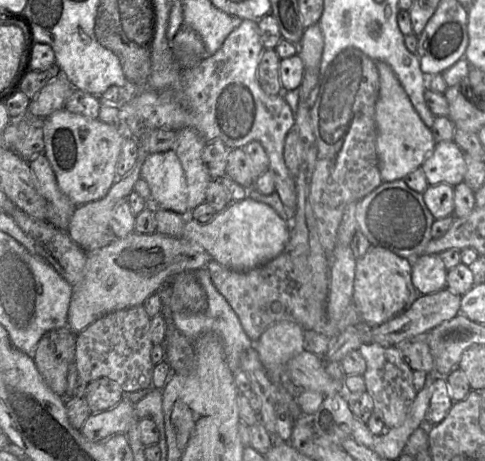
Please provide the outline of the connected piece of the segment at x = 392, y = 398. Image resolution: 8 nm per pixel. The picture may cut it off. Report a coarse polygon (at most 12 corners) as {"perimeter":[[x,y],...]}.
{"perimeter":[[363,343],[363,378],[386,429],[400,426],[417,395],[395,346]]}

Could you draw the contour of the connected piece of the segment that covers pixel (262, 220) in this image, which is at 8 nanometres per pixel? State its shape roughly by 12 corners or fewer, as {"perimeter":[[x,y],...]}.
{"perimeter":[[249,196],[180,238],[247,271],[286,248],[290,223]]}

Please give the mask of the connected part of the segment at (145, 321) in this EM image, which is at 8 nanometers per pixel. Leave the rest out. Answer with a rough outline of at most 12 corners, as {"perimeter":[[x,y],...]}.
{"perimeter":[[143,306],[107,314],[76,336],[89,383],[153,388],[151,318]]}

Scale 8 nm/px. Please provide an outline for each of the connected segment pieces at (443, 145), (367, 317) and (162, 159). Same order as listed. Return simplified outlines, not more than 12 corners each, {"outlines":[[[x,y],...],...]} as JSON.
{"outlines":[[[437,142],[421,168],[429,185],[464,181],[465,153]],[[371,245],[353,303],[379,326],[419,297],[412,261]],[[173,150],[149,154],[140,178],[159,209],[188,216],[187,182]]]}

